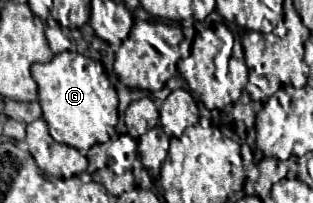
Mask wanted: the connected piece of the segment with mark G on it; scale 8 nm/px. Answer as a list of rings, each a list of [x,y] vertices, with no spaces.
[[[62,52],[62,54],[56,54],[46,64],[34,64],[32,66],[32,78],[38,84],[38,102],[42,106],[44,120],[50,128],[50,136],[56,142],[68,144],[68,146],[80,150],[83,154],[86,154],[94,144],[108,142],[112,138],[114,126],[118,122],[118,96],[116,96],[116,90],[108,80],[104,66],[98,60],[94,60],[94,63],[89,62],[92,58],[86,61],[87,58],[88,56],[84,58],[84,55],[76,54],[76,52]]]

